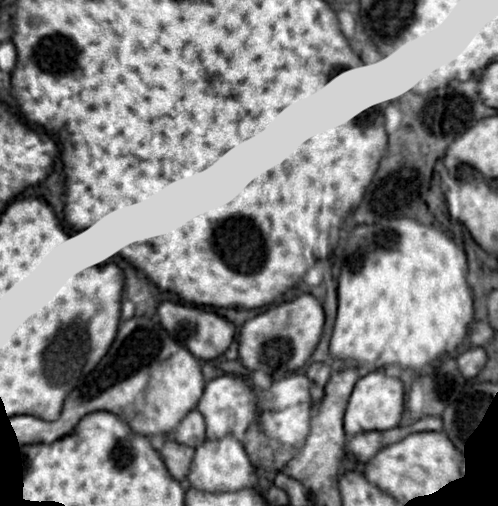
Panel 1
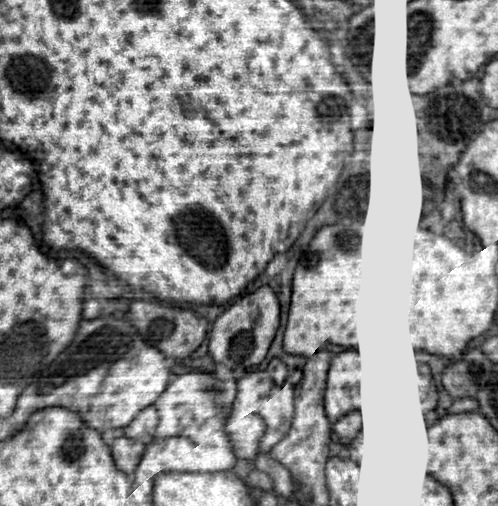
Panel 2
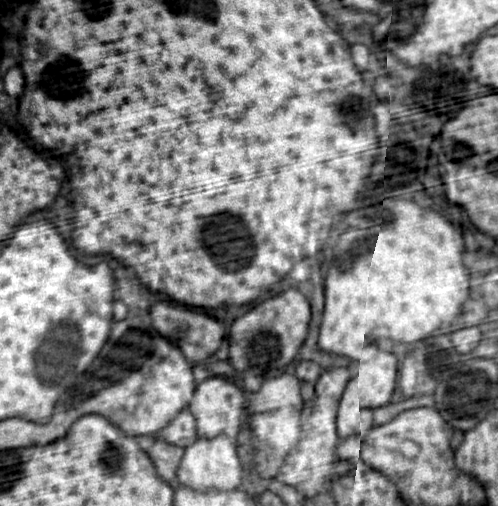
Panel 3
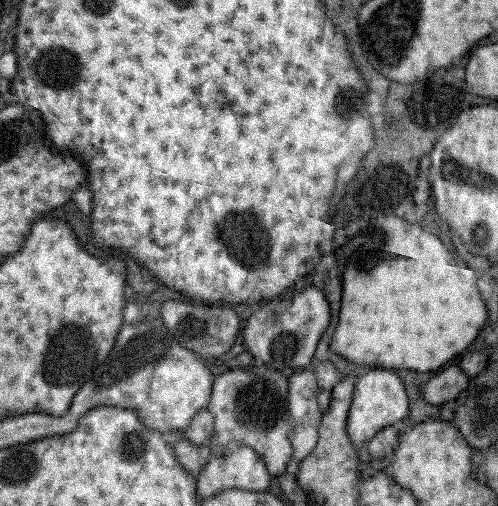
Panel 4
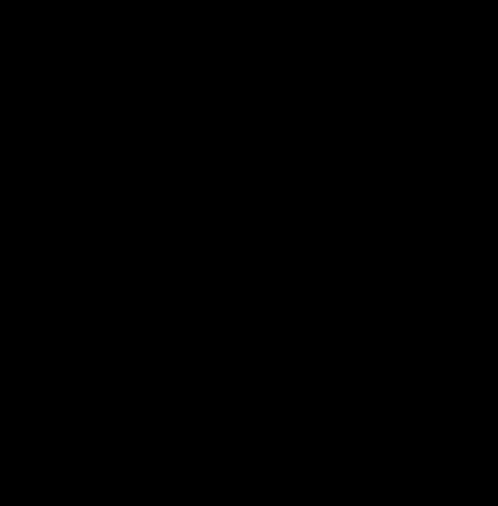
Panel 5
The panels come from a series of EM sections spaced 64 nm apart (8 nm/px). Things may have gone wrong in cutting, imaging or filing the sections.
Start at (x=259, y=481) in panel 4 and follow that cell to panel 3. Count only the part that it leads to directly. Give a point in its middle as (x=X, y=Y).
(x=208, y=465)

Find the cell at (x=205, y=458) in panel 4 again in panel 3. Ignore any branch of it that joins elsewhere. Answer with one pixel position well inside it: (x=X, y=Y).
(x=165, y=458)

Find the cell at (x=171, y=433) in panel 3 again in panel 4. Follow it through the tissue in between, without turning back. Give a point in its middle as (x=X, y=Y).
(x=200, y=431)

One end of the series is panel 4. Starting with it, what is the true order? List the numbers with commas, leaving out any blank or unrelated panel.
4, 2, 1, 3

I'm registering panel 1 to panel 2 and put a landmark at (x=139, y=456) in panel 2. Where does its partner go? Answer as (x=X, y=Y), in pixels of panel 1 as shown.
(x=194, y=462)

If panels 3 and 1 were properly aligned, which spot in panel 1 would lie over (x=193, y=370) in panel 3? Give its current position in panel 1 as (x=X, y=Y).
(x=201, y=367)

